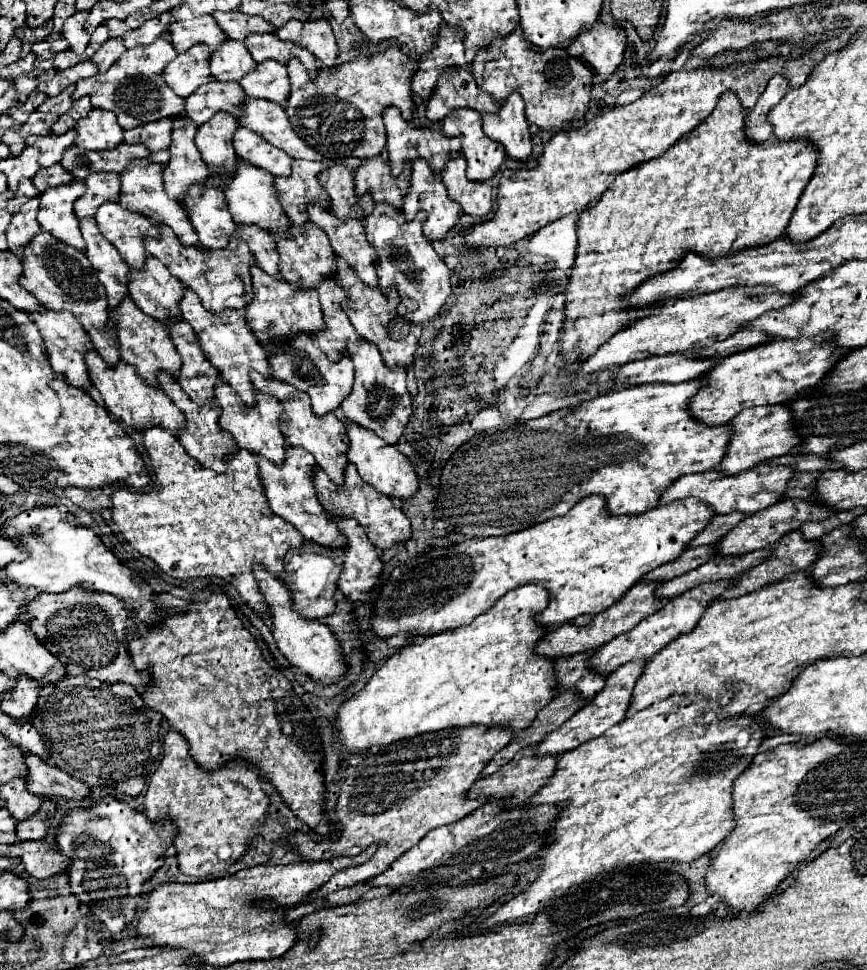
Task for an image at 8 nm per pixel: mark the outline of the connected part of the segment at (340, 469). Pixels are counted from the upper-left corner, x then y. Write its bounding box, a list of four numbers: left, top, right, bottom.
[250,372,348,484]

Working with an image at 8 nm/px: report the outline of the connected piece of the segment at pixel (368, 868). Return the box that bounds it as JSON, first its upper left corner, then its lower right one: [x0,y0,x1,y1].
[290,726,514,900]

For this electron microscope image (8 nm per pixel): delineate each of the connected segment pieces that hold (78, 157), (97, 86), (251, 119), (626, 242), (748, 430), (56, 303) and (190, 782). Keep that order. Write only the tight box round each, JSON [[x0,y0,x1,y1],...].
[[62,144,150,180],[90,40,184,130],[240,98,322,160],[560,92,816,366],[720,406,800,476],[20,232,120,362],[144,732,268,878]]

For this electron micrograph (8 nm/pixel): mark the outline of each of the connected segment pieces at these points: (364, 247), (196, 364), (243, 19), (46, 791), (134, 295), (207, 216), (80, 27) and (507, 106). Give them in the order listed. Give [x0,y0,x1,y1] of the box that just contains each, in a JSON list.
[[308,206,378,288],[166,320,220,402],[212,12,276,40],[26,756,90,800],[128,256,186,322],[182,186,236,248],[62,10,90,54],[484,94,532,162]]

